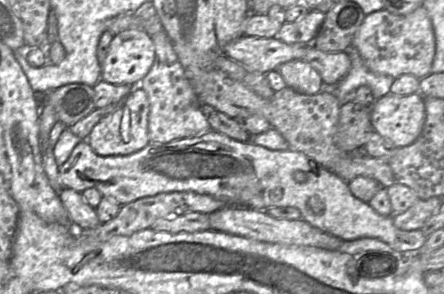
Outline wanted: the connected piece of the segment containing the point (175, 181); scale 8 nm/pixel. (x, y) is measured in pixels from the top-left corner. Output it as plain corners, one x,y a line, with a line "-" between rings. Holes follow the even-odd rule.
209,131
201,136
183,138
169,143
149,143
143,149
129,155
99,156
88,142
80,141
66,162
59,167
59,178
63,187
83,192
96,188
103,197
115,200
121,206
142,197
167,192
195,192
211,195
226,201
232,206
257,210
271,207
295,207
301,212
301,219
345,241
360,238
377,238
396,251
415,252
426,242
427,236
419,230
405,231
394,225
392,216
378,214
367,202
356,198
349,189
348,182
309,159
304,153
293,149
270,150
251,141
240,142
218,132
-
295,173
306,173
306,179
299,182

